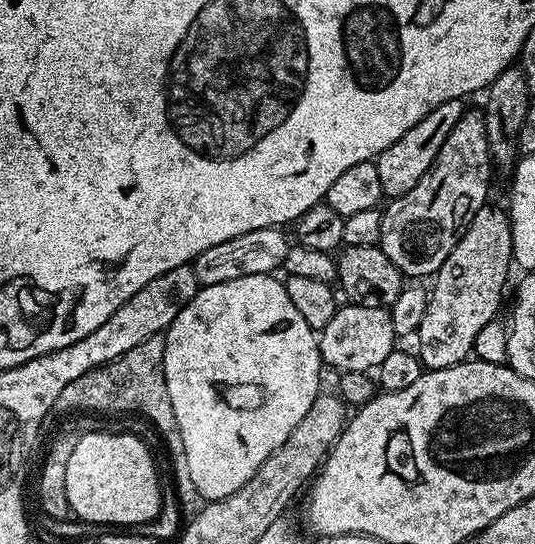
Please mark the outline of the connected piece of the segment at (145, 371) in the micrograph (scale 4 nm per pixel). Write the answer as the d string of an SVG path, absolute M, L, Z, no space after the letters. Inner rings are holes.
M163 333L149 335L149 339L137 343L137 347L129 347L125 355L85 371L81 379L73 379L73 383L69 383L63 388L61 395L57 395L54 412L75 413L78 409L84 409L87 413L140 413L155 424L172 459L177 463L182 462L185 443L181 443L181 427L177 427L177 414L169 399L169 387L165 387L163 338Z

